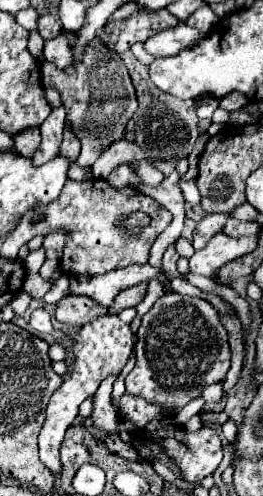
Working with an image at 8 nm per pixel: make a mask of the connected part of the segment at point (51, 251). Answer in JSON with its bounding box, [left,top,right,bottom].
[43,230,69,260]

